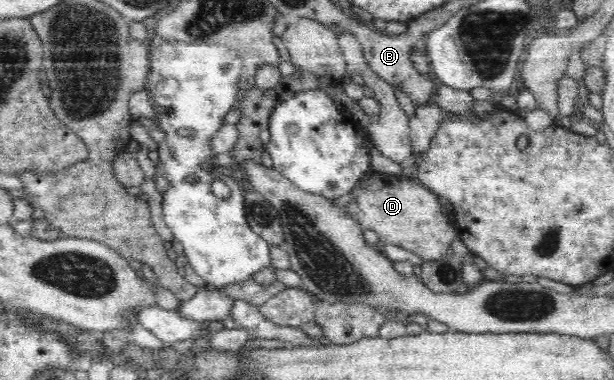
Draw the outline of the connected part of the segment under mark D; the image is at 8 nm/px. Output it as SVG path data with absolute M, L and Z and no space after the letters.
M377 171L366 173L361 180L361 185L351 190L353 199L345 210L359 221L363 231L374 230L379 242L397 245L423 261L438 261L458 250L452 244L458 233L448 221L448 209L441 207L440 198L427 187L401 175Z

